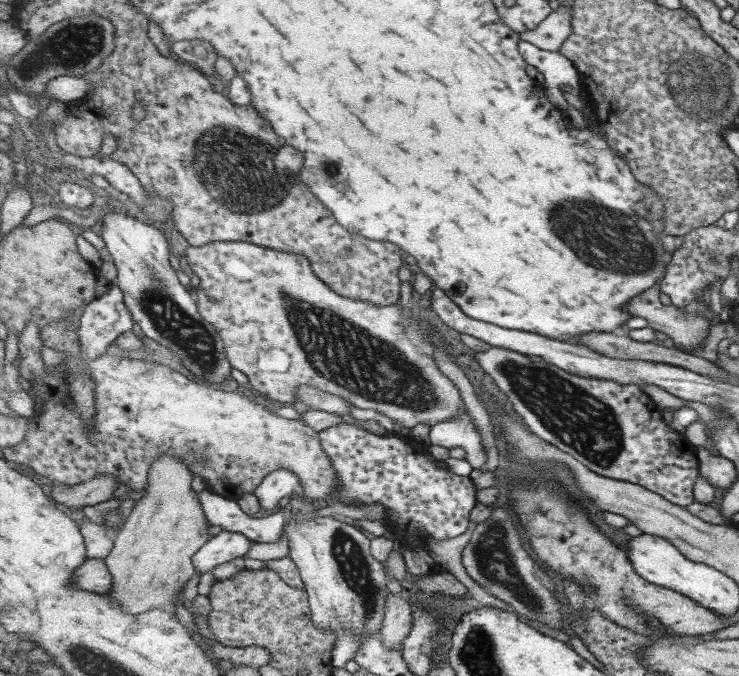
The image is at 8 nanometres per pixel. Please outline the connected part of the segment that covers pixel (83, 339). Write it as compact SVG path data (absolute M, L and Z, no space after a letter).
M114 285L109 293L98 297L93 303L89 304L80 317L80 343L81 349L85 352L82 366L88 366L90 362L99 359L101 355L107 352L107 348L111 348L116 338L126 332L131 332L133 328L135 328L135 320L125 302L124 293L117 285Z

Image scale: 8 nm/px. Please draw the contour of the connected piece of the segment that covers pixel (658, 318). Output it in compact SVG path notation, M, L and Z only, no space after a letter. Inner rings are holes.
M657 280L653 287L629 300L629 304L625 306L625 309L631 317L639 316L639 318L646 320L647 327L666 334L667 337L673 340L674 344L679 344L678 346L686 353L702 348L702 345L699 345L701 340L709 336L710 323L708 318L704 314L697 314L692 309L688 309L687 313L683 314L671 304L661 305L658 298L660 295L659 282L660 280Z

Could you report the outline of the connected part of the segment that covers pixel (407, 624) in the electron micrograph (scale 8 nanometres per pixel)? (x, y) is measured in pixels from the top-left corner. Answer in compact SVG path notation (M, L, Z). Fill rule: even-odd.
M388 596L388 603L382 628L385 646L389 648L404 648L405 639L413 630L413 610L411 604L402 601L401 597Z

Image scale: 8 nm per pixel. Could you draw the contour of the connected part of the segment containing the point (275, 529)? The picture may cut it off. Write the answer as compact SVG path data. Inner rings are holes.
M210 490L202 491L200 494L205 516L208 517L208 523L213 526L244 534L254 543L274 543L285 534L286 507L266 517L255 517L245 514L236 500L229 500L229 497L220 496Z

